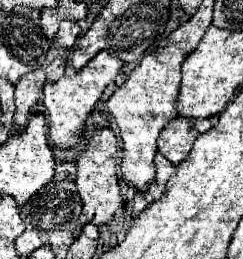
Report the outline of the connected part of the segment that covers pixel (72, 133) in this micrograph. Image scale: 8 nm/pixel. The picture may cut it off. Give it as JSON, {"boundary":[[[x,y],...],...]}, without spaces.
{"boundary":[[[100,52],[100,56],[94,56],[76,74],[66,74],[58,82],[44,86],[44,106],[48,112],[48,132],[50,132],[50,140],[54,146],[62,146],[64,150],[78,148],[78,142],[82,138],[82,132],[86,130],[86,122],[94,110],[94,104],[100,100],[104,88],[110,82],[114,82],[120,68],[122,68],[120,60],[116,60],[108,52]]]}

